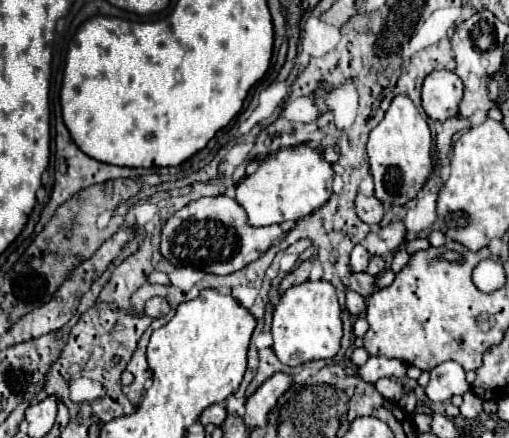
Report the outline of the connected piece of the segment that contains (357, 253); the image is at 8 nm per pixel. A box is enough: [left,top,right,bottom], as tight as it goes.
[351,246,371,272]

